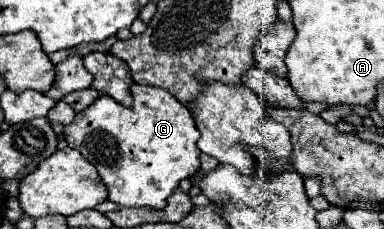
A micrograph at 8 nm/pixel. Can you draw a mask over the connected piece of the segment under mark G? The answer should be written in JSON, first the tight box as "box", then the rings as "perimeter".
{"box":[64,83,200,209],"perimeter":[[[134,83],[134,103],[124,107],[108,95],[100,95],[92,107],[76,113],[72,125],[64,125],[64,135],[70,147],[76,147],[96,169],[102,183],[108,187],[108,201],[122,207],[144,207],[144,209],[164,209],[166,199],[178,187],[182,179],[190,179],[200,169],[200,149],[196,141],[200,137],[194,119],[176,97],[166,89],[138,85]]]}

